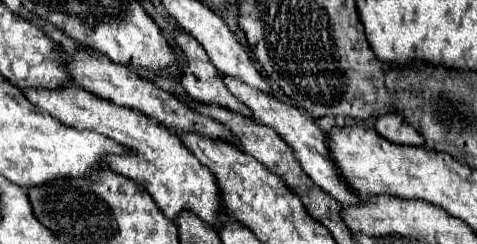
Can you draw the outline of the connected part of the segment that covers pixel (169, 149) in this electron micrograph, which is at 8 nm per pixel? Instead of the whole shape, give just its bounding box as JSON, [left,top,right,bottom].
[22,84,224,226]

